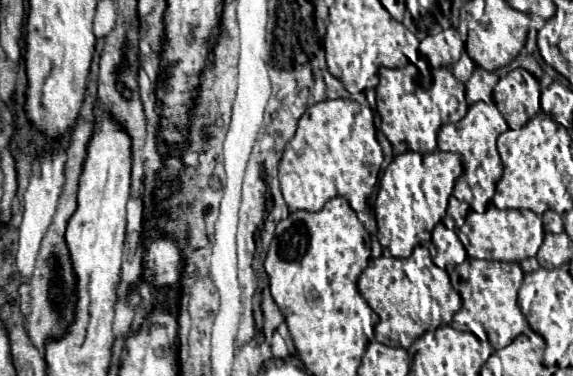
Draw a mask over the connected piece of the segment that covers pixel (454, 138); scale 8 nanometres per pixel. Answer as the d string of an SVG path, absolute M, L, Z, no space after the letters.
M480 101L468 107L468 113L462 121L458 121L456 125L444 125L438 131L438 149L458 153L464 159L464 173L456 181L452 195L460 201L466 201L472 211L484 213L496 193L496 183L502 177L502 161L496 151L496 139L506 129L508 125L496 105Z

